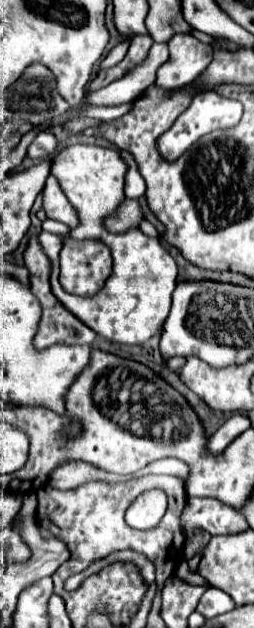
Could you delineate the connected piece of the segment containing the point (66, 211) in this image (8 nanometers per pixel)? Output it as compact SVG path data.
M49 175L47 185L43 189L43 209L47 211L49 219L63 221L69 227L77 225L75 209L71 205L65 205L65 193L63 193L57 177L53 177L53 175Z

